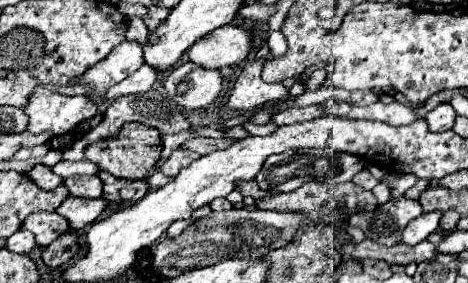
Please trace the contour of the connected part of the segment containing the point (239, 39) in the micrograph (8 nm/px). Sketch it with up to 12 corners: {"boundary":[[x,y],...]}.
{"boundary":[[223,25],[187,49],[189,61],[221,69],[243,61],[251,33]]}

